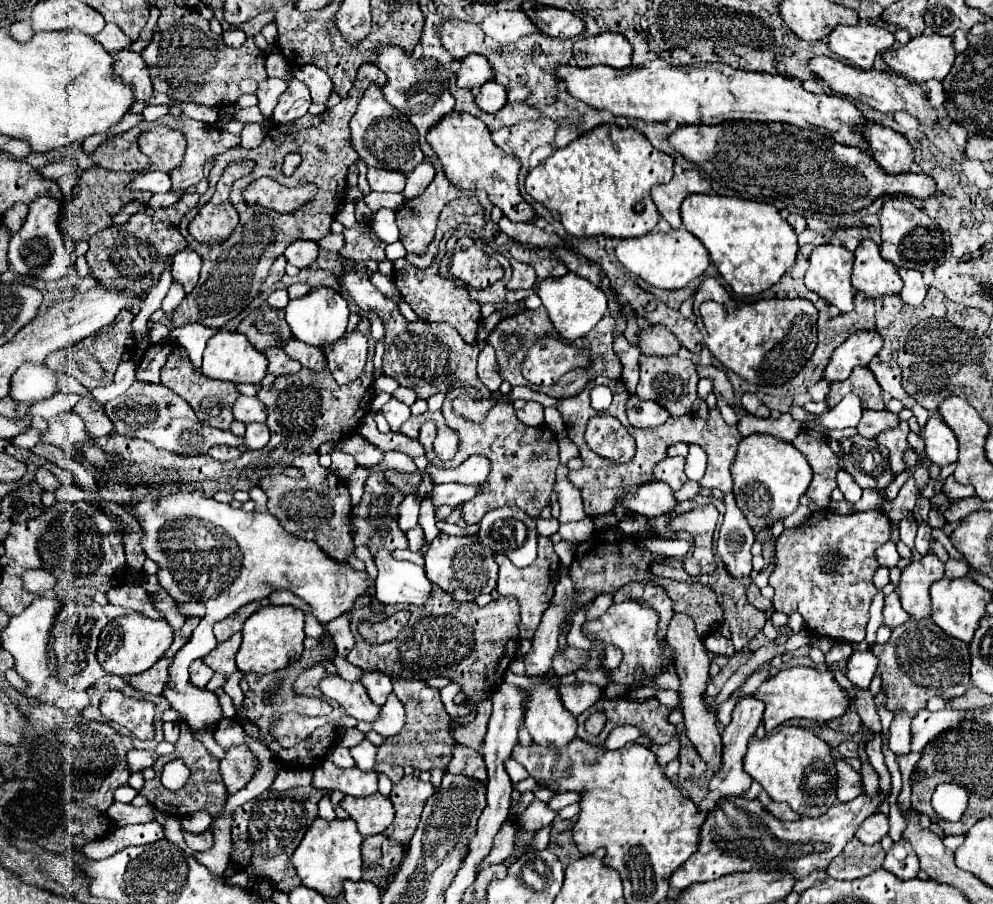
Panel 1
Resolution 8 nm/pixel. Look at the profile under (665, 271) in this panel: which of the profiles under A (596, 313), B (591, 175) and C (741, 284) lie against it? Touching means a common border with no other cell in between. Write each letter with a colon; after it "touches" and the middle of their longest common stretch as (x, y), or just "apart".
A: apart
B: touches (638, 236)
C: touches (699, 240)

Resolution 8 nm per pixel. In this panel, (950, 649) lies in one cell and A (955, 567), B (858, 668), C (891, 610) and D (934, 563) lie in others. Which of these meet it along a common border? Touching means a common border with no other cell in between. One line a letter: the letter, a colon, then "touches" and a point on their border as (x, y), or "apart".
A: apart
B: touches (877, 659)
C: touches (901, 624)
D: touches (919, 620)

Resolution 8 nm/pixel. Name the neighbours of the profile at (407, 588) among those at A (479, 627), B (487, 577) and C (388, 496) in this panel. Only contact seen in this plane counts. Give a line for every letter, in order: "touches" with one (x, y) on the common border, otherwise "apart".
A: touches (426, 598)
B: touches (427, 576)
C: touches (381, 549)

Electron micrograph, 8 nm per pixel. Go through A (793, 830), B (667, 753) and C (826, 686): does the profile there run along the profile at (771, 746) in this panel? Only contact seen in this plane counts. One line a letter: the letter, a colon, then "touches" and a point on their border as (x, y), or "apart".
A: touches (819, 815)
B: apart
C: touches (777, 727)

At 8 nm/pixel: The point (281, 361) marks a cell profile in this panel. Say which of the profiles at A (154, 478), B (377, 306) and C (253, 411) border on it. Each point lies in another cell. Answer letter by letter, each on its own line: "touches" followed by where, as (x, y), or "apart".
A: touches (289, 373)
B: apart
C: apart

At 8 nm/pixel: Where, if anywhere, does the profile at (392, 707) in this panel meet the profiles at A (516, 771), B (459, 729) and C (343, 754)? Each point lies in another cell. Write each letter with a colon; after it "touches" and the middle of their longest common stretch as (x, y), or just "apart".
A: apart
B: apart
C: apart

